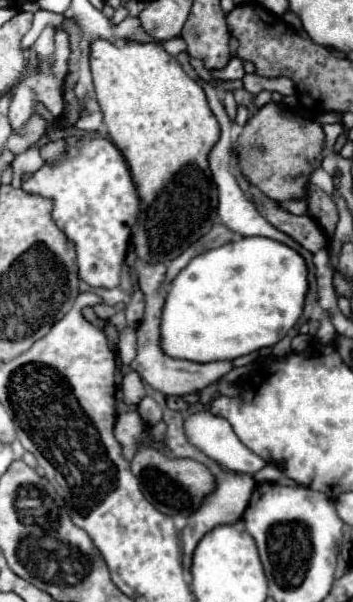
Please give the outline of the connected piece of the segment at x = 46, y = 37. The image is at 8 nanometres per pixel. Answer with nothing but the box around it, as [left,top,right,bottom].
[33,27,55,59]

